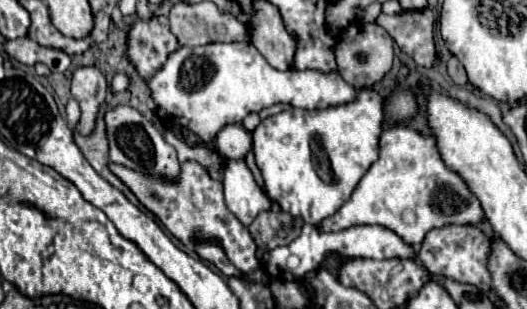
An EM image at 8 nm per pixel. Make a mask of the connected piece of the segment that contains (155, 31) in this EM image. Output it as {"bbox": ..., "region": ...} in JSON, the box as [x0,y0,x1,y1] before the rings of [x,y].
{"bbox":[129,17,177,81],"region":[[[151,17],[149,21],[141,19],[129,33],[129,59],[147,81],[177,47],[177,39],[169,31],[167,17]]]}

